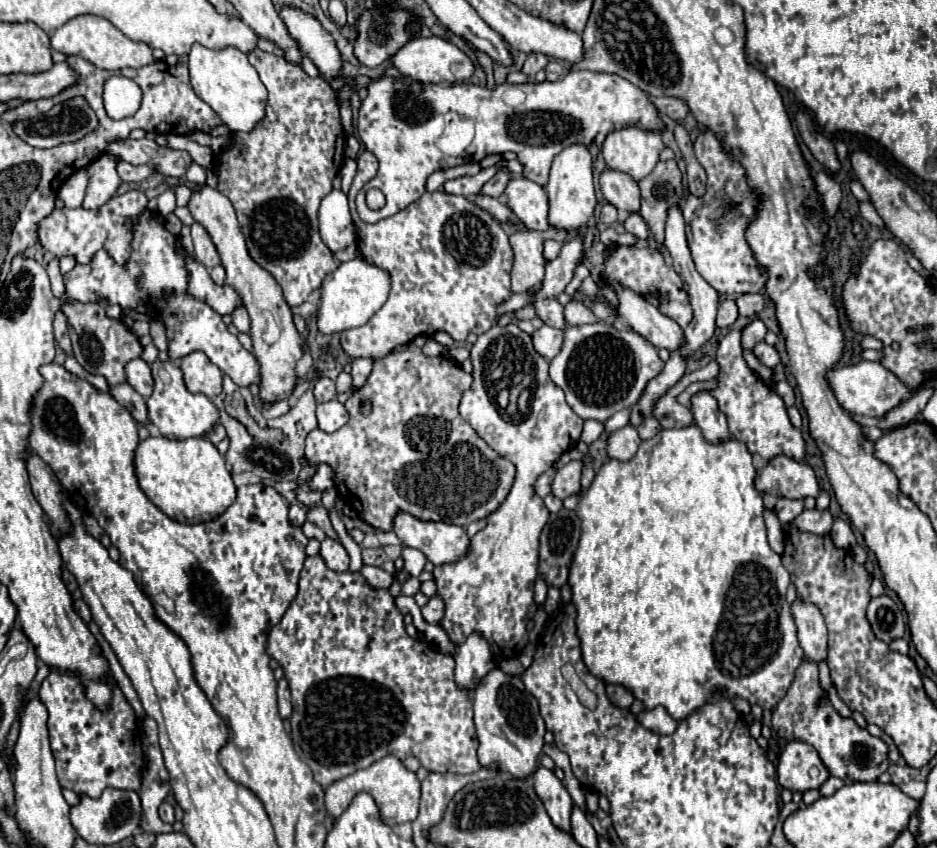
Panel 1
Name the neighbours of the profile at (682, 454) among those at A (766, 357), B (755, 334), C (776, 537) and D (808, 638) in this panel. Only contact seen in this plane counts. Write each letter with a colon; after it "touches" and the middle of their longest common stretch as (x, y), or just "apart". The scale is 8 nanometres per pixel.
A: apart
B: apart
C: touches (766, 533)
D: touches (796, 632)

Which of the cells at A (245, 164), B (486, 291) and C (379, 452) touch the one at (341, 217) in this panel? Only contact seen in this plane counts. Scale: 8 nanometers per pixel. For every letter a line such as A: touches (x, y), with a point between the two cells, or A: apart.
A: touches (318, 225)
B: touches (352, 218)
C: apart

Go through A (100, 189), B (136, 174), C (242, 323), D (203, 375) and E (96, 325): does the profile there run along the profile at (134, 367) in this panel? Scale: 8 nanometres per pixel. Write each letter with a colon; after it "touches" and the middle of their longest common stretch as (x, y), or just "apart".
A: apart
B: apart
C: apart
D: apart
E: touches (125, 366)

